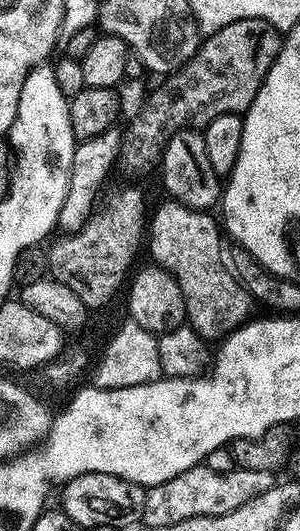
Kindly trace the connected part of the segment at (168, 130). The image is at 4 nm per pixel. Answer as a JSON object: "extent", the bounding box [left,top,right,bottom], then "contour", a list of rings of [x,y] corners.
{"extent":[121,19,282,171],"contour":[[[244,19],[231,25],[223,25],[214,35],[206,35],[197,48],[195,57],[187,61],[179,70],[164,80],[162,87],[157,87],[149,95],[149,100],[141,107],[141,112],[134,117],[123,131],[121,140],[121,159],[133,171],[149,171],[158,166],[161,154],[165,152],[165,142],[176,131],[186,129],[204,129],[215,117],[223,117],[223,113],[241,115],[248,112],[252,103],[257,100],[259,89],[267,77],[267,73],[275,65],[281,52],[282,32],[276,31],[267,21],[262,19]]]}

